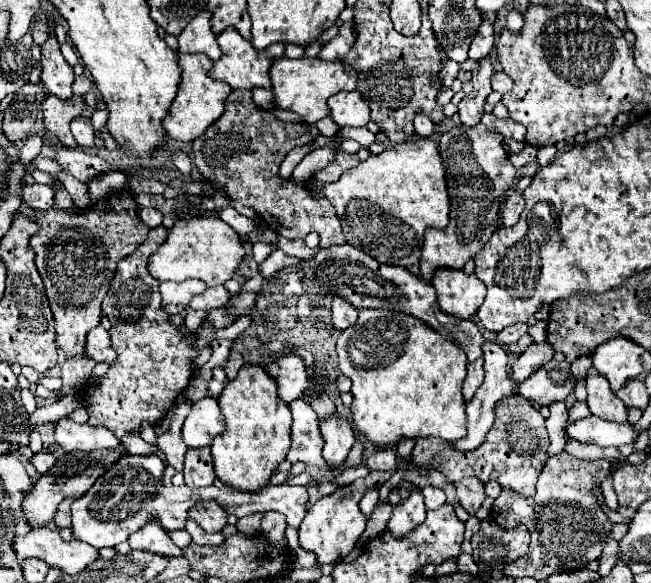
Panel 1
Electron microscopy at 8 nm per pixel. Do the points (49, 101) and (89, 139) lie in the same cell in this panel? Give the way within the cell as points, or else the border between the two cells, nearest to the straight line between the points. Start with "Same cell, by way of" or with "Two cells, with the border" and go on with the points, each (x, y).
Two cells, with the border (79, 147), (77, 140), (75, 140), (75, 137), (71, 132), (70, 123), (71, 120), (74, 120), (75, 118), (77, 118), (77, 116), (85, 114)

